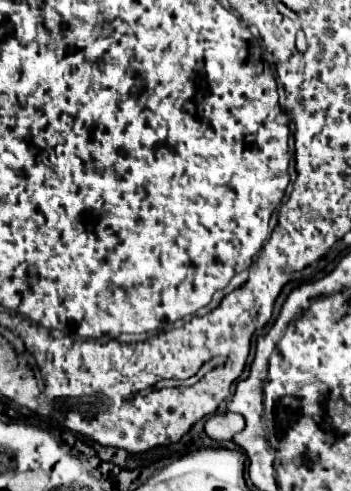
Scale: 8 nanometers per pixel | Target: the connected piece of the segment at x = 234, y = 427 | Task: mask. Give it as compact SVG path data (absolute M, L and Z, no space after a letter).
M225 412L225 414L215 414L205 422L205 432L213 440L231 440L237 432L245 428L243 416L235 412Z

